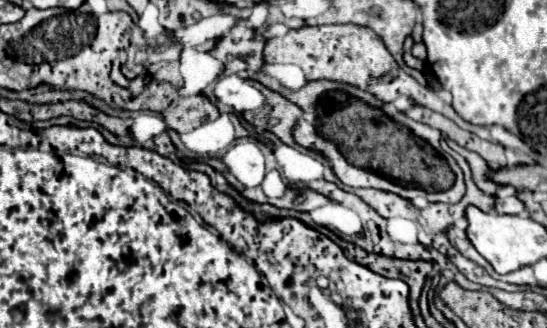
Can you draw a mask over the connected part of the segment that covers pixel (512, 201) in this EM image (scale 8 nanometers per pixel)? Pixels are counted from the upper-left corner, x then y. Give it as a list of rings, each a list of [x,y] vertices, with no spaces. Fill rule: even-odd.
[[[516,195],[504,197],[504,199],[498,199],[498,201],[496,201],[496,211],[498,211],[498,213],[520,215],[520,213],[524,213],[524,209],[526,209],[526,205],[524,205]]]

